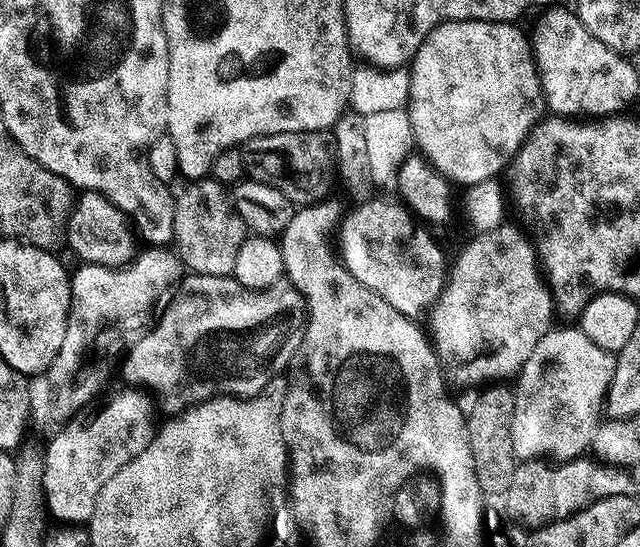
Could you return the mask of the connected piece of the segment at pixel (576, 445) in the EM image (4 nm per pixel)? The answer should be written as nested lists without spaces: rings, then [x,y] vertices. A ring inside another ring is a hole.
[[[550,328],[535,343],[531,355],[516,374],[517,386],[511,389],[509,438],[518,462],[538,459],[576,459],[598,424],[605,390],[613,374],[614,354],[599,347],[580,328]]]

